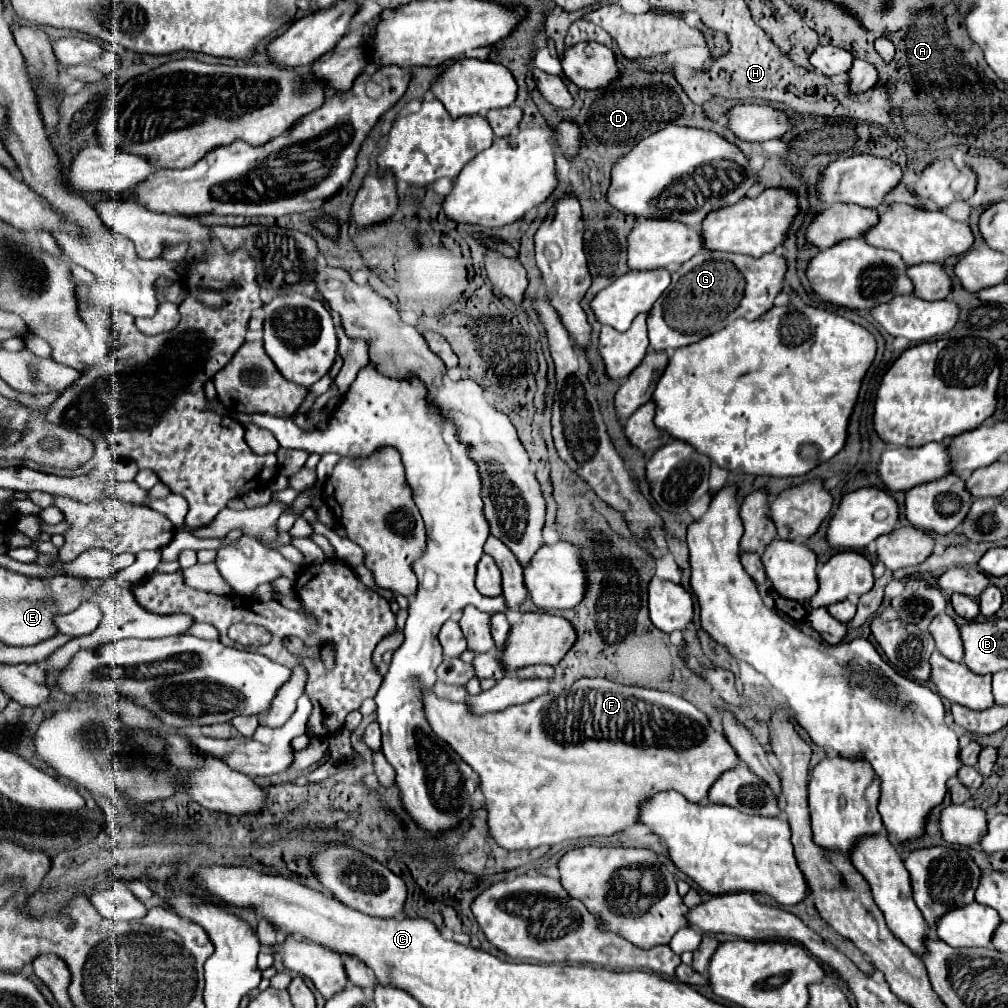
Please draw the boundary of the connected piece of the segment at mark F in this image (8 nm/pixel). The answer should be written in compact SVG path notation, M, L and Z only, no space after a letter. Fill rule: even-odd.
M580 679L572 685L570 693L560 693L558 697L548 693L542 695L530 703L524 705L512 705L504 711L496 711L492 715L468 715L468 709L458 709L458 703L452 703L450 699L440 699L432 689L428 689L428 695L424 695L424 713L432 727L432 731L444 739L456 753L480 775L480 787L488 801L488 827L490 835L496 839L496 843L504 849L532 849L538 845L556 845L566 839L578 839L578 837L610 837L626 827L636 825L636 811L640 811L640 803L644 799L650 799L652 795L660 791L678 791L692 803L702 803L708 797L708 791L712 783L732 767L738 767L740 759L734 751L734 747L728 743L722 729L714 729L708 721L708 717L698 711L694 705L684 701L678 695L662 693L656 689L642 689L642 687L626 687L612 683L608 679Z

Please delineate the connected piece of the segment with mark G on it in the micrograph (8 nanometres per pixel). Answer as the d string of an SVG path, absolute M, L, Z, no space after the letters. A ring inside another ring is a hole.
M724 251L694 255L672 273L672 283L668 287L670 299L662 295L648 315L650 345L654 349L674 351L724 329L738 317L754 321L772 307L774 297L782 291L786 269L786 257L776 253L766 253L758 259Z

